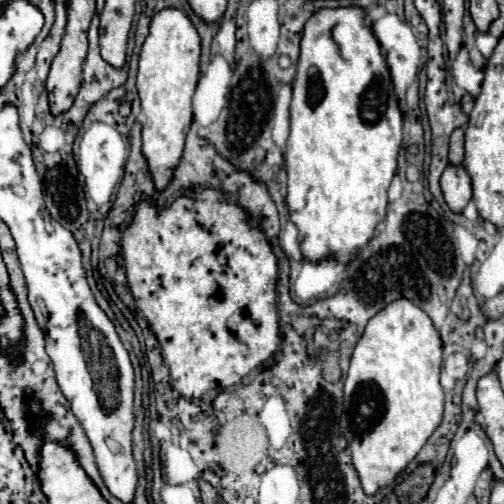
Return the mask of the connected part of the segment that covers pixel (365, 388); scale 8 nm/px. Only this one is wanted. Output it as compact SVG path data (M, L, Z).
M396 300L396 304L388 304L384 312L376 314L368 322L354 348L350 370L344 380L344 412L340 418L340 430L348 442L352 464L368 496L374 496L380 488L392 484L440 426L444 412L444 390L440 386L442 366L440 334L432 328L432 320L428 320L428 316L410 300Z

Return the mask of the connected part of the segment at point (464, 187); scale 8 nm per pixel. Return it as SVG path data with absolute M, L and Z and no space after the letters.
M450 164L440 178L440 188L452 212L462 212L472 198L472 184L470 184L470 176L466 174L464 166Z

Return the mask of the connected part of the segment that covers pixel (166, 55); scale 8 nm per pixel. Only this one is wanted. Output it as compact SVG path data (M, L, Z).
M166 8L152 18L138 66L138 96L142 102L142 154L148 162L154 188L162 192L180 164L184 140L192 124L192 96L200 78L200 36L184 12Z

